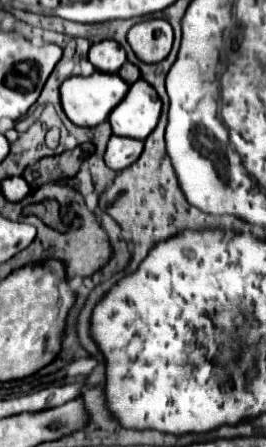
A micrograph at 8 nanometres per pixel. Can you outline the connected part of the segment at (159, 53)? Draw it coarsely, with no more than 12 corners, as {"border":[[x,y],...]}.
{"border":[[145,20],[127,40],[139,60],[161,62],[173,46],[165,20]]}

